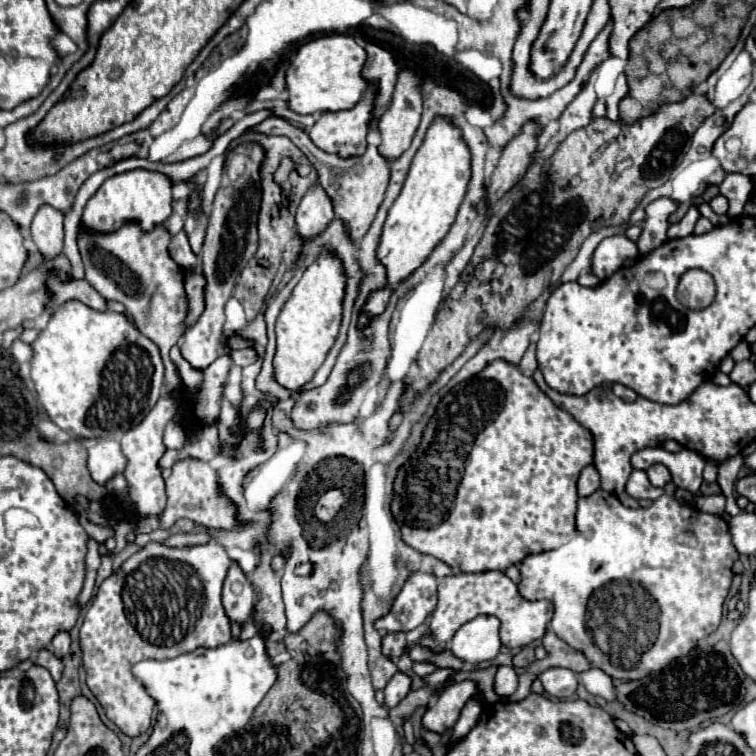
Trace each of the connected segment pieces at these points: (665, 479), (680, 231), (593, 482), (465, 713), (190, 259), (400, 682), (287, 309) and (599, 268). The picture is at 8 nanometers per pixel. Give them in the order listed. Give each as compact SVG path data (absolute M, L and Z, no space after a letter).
M664 464L652 466L646 474L648 474L652 486L666 486L666 484L672 480L672 474L670 474L670 470L668 470Z
M692 206L680 222L670 224L670 228L668 228L668 238L684 238L684 236L690 236L698 218L700 218L700 212L698 212L696 206Z
M590 464L590 466L586 466L580 472L580 478L578 478L578 496L582 496L582 498L590 496L598 488L600 488L600 476L598 476L598 470Z
M468 700L466 706L462 708L460 712L460 718L454 726L454 734L452 734L452 740L456 738L462 738L476 722L478 722L478 716L480 716L480 710L482 710L482 704L476 702L476 700Z
M184 230L170 240L168 252L170 252L170 258L178 266L182 266L182 268L194 268L196 266L196 256L190 250L190 244L188 244L188 238L186 238L186 232Z
M396 672L396 674L390 678L388 686L384 688L386 706L394 708L394 706L410 692L410 688L412 688L412 678L410 678L408 674L404 674L404 672Z
M320 254L320 258L306 268L302 280L294 288L290 300L284 304L276 320L276 354L274 354L274 378L280 386L292 392L296 400L300 388L306 386L316 370L322 366L328 350L332 348L340 320L342 320L342 296L344 296L346 276L340 262L330 254Z
M624 234L604 238L592 256L592 274L600 280L608 280L628 258L636 258L638 248L636 242L626 238Z

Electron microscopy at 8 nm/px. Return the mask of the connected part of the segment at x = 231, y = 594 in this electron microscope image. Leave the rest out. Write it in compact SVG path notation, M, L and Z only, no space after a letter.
M232 564L222 590L222 606L230 622L242 626L246 620L250 620L254 610L254 600L256 594L252 584L244 576L244 572L236 564Z

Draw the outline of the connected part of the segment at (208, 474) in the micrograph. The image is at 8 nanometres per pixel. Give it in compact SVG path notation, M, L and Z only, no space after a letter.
M182 458L172 466L172 474L168 478L168 506L160 518L160 526L168 528L178 518L190 518L192 522L206 528L236 528L236 510L234 506L218 494L216 472L198 458Z

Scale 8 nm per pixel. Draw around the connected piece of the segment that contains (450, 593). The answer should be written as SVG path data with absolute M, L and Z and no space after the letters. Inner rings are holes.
M490 570L480 574L448 576L442 578L438 586L438 606L430 616L430 632L432 632L430 646L434 650L446 648L446 642L454 636L454 632L462 624L470 622L480 614L492 614L500 620L500 638L506 648L522 648L534 640L540 640L546 634L548 624L554 616L554 606L550 600L538 600L538 602L524 600L518 594L516 584L502 572Z

